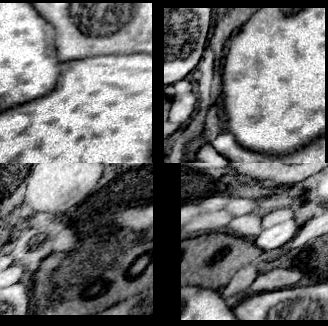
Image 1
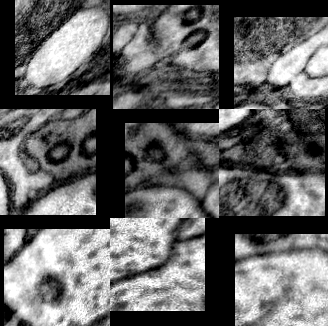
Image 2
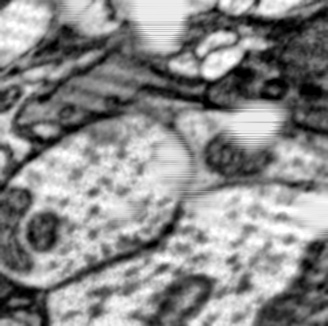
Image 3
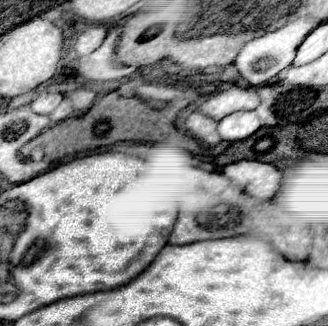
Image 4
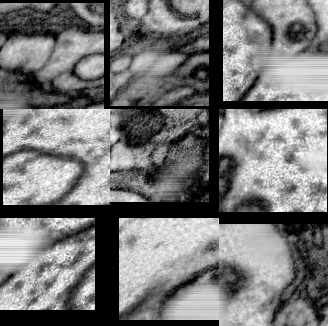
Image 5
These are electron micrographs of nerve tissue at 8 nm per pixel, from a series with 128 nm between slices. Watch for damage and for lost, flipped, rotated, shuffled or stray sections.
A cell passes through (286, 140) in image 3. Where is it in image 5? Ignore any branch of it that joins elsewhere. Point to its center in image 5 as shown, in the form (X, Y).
(293, 23)

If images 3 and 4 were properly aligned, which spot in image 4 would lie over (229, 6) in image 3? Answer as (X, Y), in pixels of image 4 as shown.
(258, 71)

